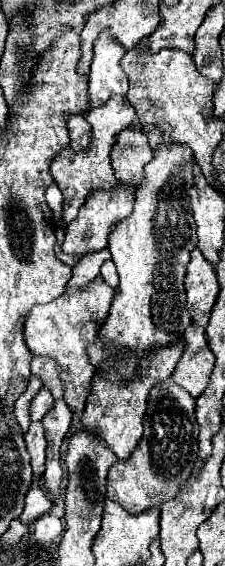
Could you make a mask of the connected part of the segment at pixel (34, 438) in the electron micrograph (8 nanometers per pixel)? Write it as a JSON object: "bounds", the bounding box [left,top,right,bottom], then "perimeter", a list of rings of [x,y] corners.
{"bounds":[25,422,47,480],"perimeter":[[[31,422],[31,428],[25,434],[25,444],[27,444],[27,452],[31,456],[33,480],[41,478],[43,470],[45,470],[45,446],[47,446],[41,422]]]}

